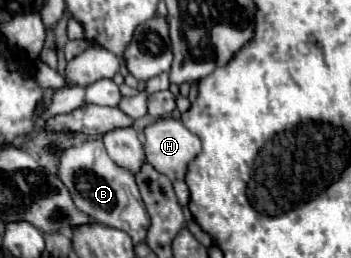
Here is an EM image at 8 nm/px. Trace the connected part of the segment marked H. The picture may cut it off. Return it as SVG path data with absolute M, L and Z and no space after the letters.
M158 119L144 129L146 157L156 171L172 181L184 179L188 163L200 153L200 139L178 119Z

